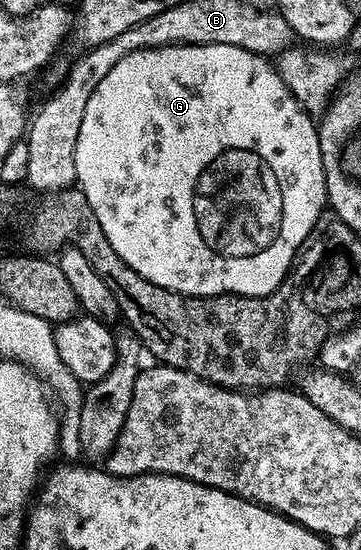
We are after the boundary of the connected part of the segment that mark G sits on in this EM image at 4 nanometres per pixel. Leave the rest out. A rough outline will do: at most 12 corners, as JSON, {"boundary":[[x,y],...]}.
{"boundary":[[265,56],[122,57],[74,165],[106,241],[262,297],[328,202]]}

